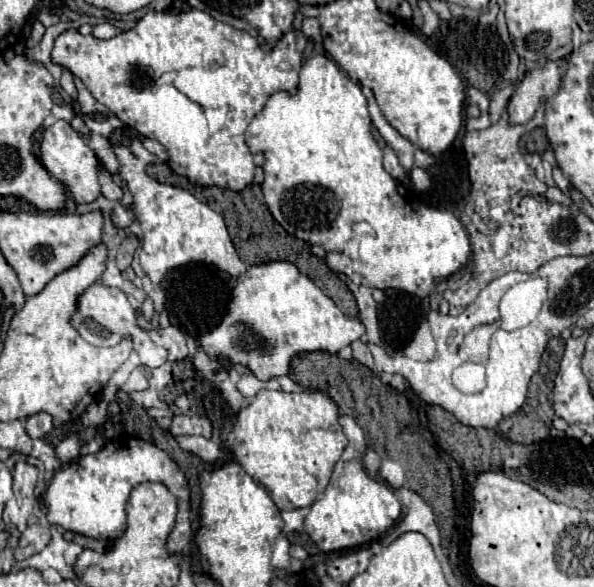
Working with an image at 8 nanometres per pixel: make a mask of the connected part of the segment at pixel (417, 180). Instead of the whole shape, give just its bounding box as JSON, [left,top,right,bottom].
[409,168,431,192]

